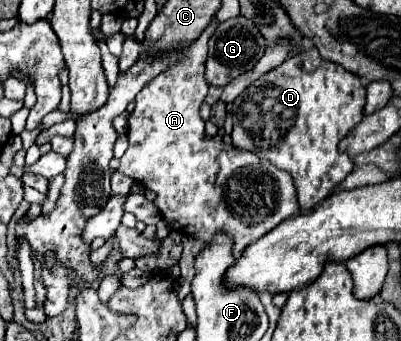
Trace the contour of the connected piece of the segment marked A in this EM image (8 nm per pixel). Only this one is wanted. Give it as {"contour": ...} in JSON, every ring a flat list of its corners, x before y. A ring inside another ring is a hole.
{"contour":[[211,23,199,35,197,43,193,43,191,49,185,53,185,59,159,73,149,85,139,91,139,95,135,97,135,109,129,115,127,123,129,149,119,159,117,171,131,179,137,179,139,183,143,183,145,189,155,193,155,207,161,211,171,229,201,239,205,243,211,243,217,231,225,231,233,239,233,255,239,255,249,243,269,233,281,221,297,215,299,203,293,179,287,171,273,167,273,163,269,163,267,159,259,159,251,151,243,151,223,143,221,135,205,135,205,121,199,115,201,101,197,103,197,97,205,97,209,89,203,79,203,65,207,59,207,41,213,35,215,27,217,23]]}

